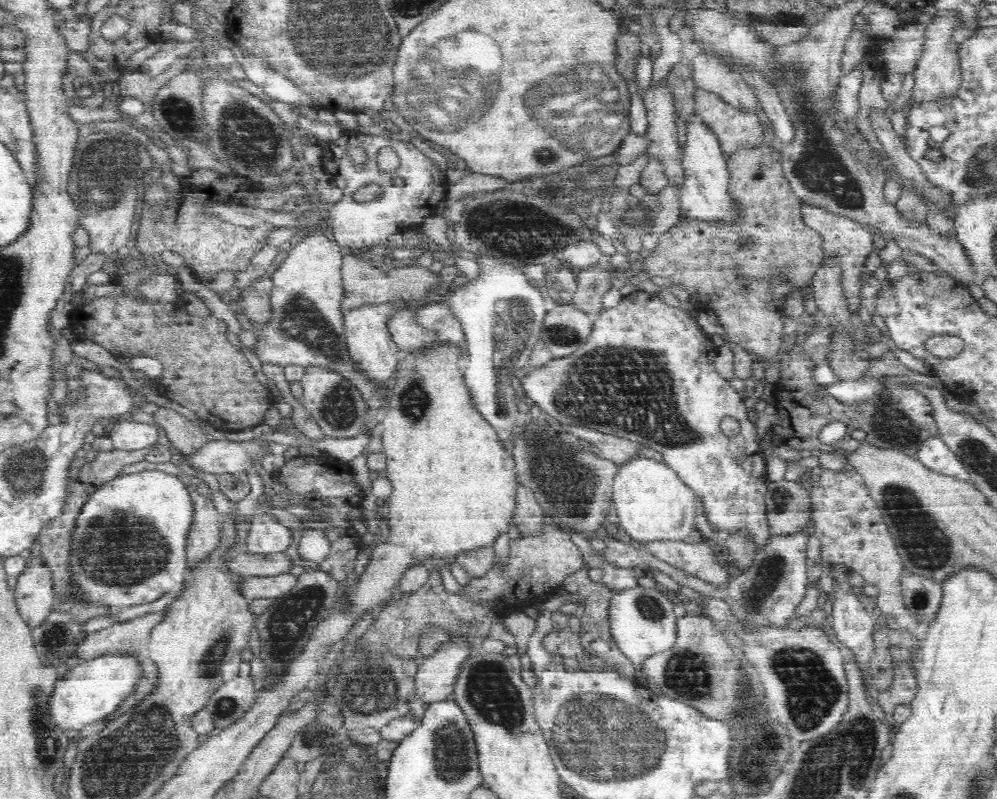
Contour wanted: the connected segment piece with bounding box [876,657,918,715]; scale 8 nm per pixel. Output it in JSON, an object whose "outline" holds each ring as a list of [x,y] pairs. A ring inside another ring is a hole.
{"outline":[[[904,658],[894,666],[893,681],[888,689],[880,691],[876,700],[880,708],[890,715],[898,704],[910,704],[918,692],[916,675],[912,667],[913,658]]]}

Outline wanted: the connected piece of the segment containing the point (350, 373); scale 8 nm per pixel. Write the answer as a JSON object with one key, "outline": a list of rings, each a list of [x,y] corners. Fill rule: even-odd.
{"outline":[[[316,232],[304,238],[287,255],[286,262],[278,266],[274,276],[271,276],[274,280],[274,290],[271,292],[272,320],[258,331],[259,341],[254,346],[254,354],[262,365],[330,368],[354,385],[364,395],[366,403],[372,404],[367,416],[374,420],[378,408],[390,396],[390,390],[374,388],[372,384],[376,383],[372,383],[368,374],[362,373],[354,365],[346,347],[344,315],[341,312],[344,287],[340,274],[343,259],[340,245]]]}

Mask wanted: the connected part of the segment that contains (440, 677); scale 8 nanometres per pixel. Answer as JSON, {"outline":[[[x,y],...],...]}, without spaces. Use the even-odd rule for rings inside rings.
{"outline":[[[454,640],[424,658],[415,676],[415,692],[426,706],[453,696],[455,682],[463,663],[470,658],[468,640]]]}

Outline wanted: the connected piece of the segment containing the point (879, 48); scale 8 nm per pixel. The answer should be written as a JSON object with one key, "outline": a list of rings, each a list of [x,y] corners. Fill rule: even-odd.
{"outline":[[[918,21],[905,22],[887,39],[871,37],[873,44],[869,45],[866,58],[874,64],[874,70],[884,75],[912,72],[923,51],[926,25]]]}

